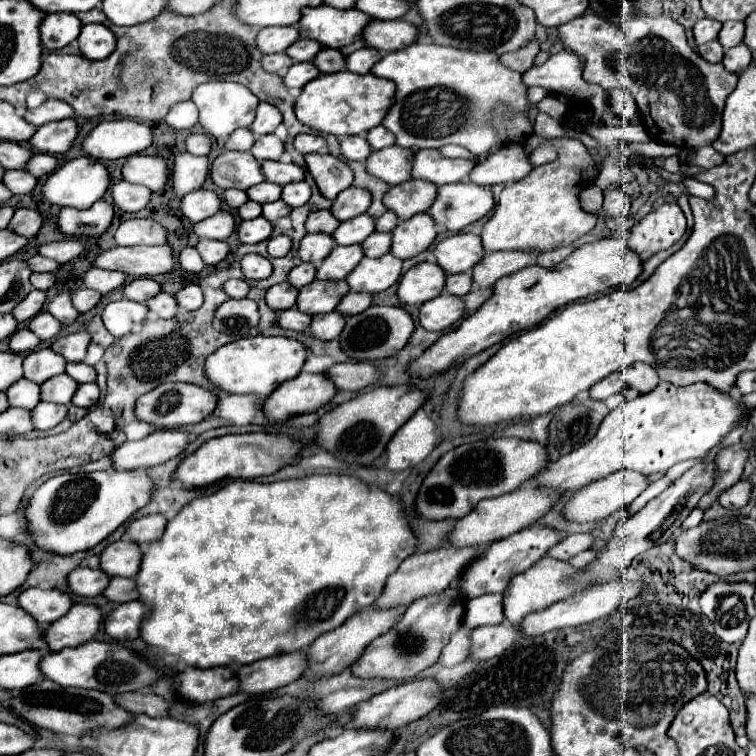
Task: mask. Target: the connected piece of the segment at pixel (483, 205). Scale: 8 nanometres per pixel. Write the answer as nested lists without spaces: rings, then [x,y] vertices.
[[[455,182],[437,190],[437,198],[427,214],[441,230],[459,232],[467,224],[481,220],[491,210],[493,194],[489,188],[471,182]]]

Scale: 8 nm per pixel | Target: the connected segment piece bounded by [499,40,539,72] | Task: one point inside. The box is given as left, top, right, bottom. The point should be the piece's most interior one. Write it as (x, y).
(522, 60)

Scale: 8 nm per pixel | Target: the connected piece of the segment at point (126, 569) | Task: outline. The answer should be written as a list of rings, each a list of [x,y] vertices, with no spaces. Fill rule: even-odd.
[[[117,540],[101,552],[99,568],[107,572],[109,578],[123,576],[135,578],[141,564],[141,548],[131,540]]]

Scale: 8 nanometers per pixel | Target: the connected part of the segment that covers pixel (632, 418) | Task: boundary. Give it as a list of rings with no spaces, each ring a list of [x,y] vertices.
[[[659,382],[651,392],[641,394],[635,400],[623,402],[619,408],[609,412],[599,426],[593,440],[579,446],[577,450],[561,456],[545,466],[541,476],[527,480],[523,488],[545,486],[559,492],[579,490],[595,480],[601,480],[617,470],[635,470],[645,476],[665,474],[673,464],[703,458],[713,446],[717,446],[735,422],[745,416],[751,408],[741,406],[733,396],[717,394],[707,384],[691,384],[677,388],[669,382]]]

